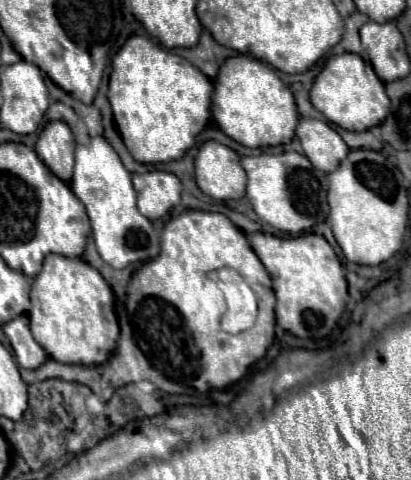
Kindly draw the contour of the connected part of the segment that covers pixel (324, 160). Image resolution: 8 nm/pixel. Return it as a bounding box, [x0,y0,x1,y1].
[296,118,350,172]

